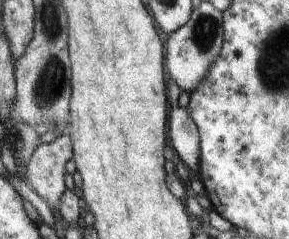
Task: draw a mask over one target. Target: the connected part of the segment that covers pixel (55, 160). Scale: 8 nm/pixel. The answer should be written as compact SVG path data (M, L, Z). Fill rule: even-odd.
M70 133L58 136L51 143L42 143L34 152L32 159L27 163L30 185L52 209L62 206L62 196L68 190L66 176L68 176L68 162L74 159L74 141Z

